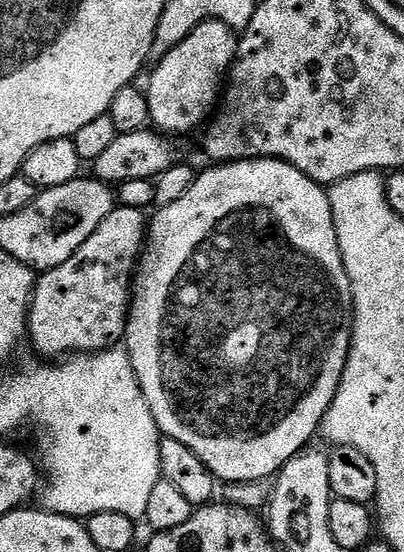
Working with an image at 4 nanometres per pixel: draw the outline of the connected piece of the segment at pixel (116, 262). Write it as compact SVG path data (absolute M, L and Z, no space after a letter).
M123 206L113 207L112 213L100 223L98 230L94 234L90 234L90 238L86 238L86 242L82 242L82 246L71 258L69 258L69 260L62 262L62 266L54 266L49 270L49 272L39 273L36 281L36 287L32 289L32 305L28 308L28 323L26 325L26 332L30 337L30 340L32 336L32 342L36 346L37 352L42 355L40 357L42 357L45 361L56 362L61 358L71 357L73 354L103 352L109 348L117 347L117 345L123 341L124 333L128 331L128 309L132 298L134 277L146 243L146 216L145 220L144 216L145 213L138 208L126 208Z

